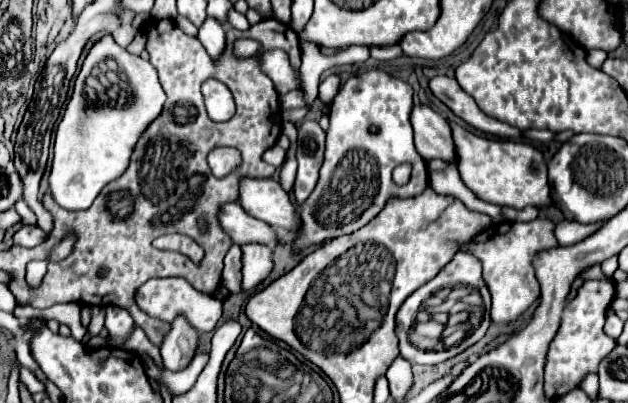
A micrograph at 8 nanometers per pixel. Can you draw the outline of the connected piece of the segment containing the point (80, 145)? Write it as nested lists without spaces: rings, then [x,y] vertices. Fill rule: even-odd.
[[[111,35],[95,41],[75,79],[73,95],[55,133],[55,157],[49,175],[49,187],[55,201],[65,209],[87,209],[97,193],[127,169],[139,135],[161,113],[163,103],[165,93],[157,79],[157,71],[149,61],[127,53],[127,49],[119,47]],[[99,93],[105,97],[105,105],[95,101]]]

